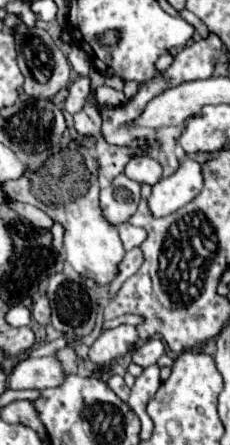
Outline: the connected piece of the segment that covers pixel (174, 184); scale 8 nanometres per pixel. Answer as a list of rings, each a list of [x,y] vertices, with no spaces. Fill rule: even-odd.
[[[186,155],[180,161],[180,169],[172,177],[166,177],[152,187],[148,207],[154,213],[154,217],[166,217],[176,209],[184,207],[188,201],[192,201],[200,193],[200,189],[200,165],[190,155]]]

